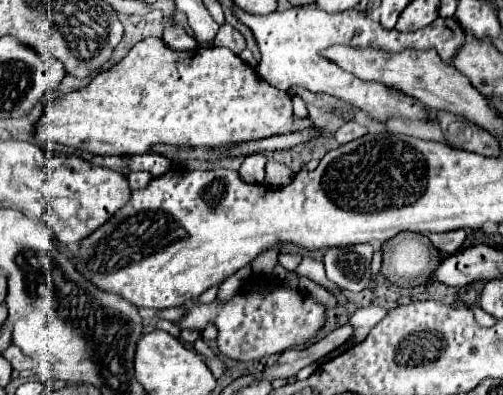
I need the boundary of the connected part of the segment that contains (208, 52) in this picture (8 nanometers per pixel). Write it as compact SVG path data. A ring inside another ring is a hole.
M148 37L140 43L136 43L130 49L130 53L122 61L118 61L114 67L110 67L108 71L102 71L100 75L96 75L86 87L70 91L70 93L60 95L58 99L46 103L40 119L34 123L34 137L42 145L44 143L58 143L58 145L76 147L76 149L82 149L82 151L88 151L88 153L94 153L94 155L142 155L142 153L148 153L154 143L164 143L164 145L174 145L174 147L222 147L222 145L272 137L272 135L280 135L280 133L290 133L294 129L304 129L306 125L312 125L312 121L310 119L300 119L300 121L292 119L292 109L290 109L288 95L284 91L278 91L278 89L270 87L270 83L260 81L256 71L250 65L246 65L238 55L234 55L230 49L226 49L226 47L198 47L198 49L192 49L192 51L174 51L174 49L166 47L162 39Z

